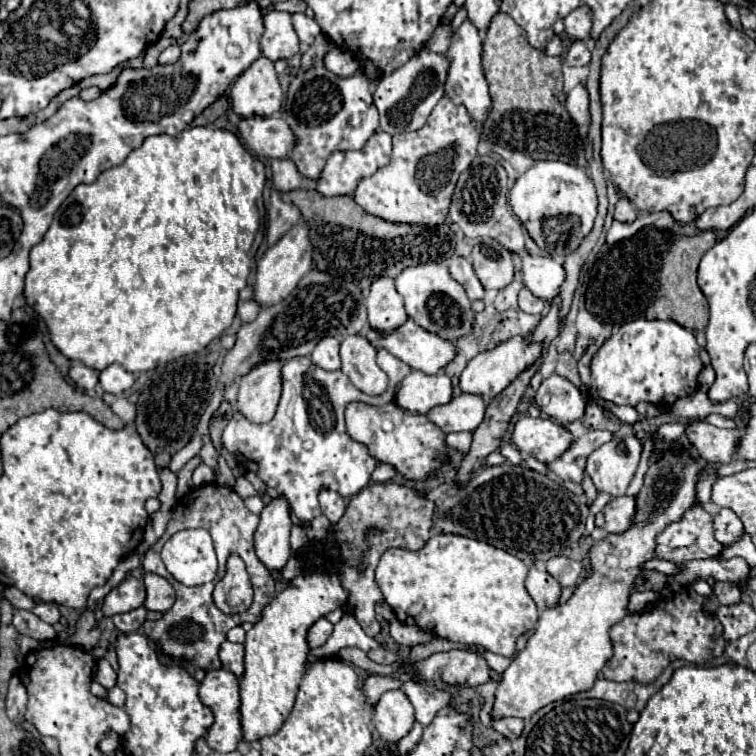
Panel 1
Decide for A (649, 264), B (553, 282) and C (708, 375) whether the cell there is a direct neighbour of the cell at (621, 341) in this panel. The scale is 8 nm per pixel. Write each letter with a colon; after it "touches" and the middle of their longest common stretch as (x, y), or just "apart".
A: touches (635, 319)
B: apart
C: touches (697, 377)

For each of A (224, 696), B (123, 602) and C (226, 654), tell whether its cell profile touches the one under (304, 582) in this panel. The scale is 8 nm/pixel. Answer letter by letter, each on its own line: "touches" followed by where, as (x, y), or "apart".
A: touches (239, 710)
B: apart
C: touches (244, 660)

